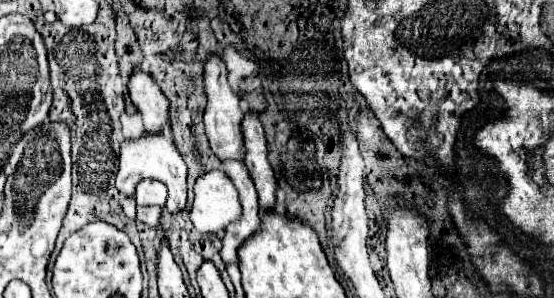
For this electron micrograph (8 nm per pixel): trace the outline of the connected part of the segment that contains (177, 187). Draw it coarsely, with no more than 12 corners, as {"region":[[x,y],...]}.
{"region":[[166,135],[124,141],[116,187],[133,197],[152,177],[168,211],[186,209],[186,165]]}

